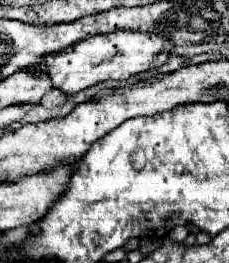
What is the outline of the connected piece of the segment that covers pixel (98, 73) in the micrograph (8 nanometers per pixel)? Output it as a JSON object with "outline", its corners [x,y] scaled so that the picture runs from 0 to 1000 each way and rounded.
{"outline":[[[502,118],[459,133],[415,133],[389,148],[310,171],[275,202],[231,202],[188,217],[188,262],[223,285],[231,331],[319,361],[328,346],[362,346],[415,316],[467,300],[563,300],[590,278],[651,270],[677,247],[677,217],[721,194],[729,141],[677,125],[616,125],[616,118]]]}

